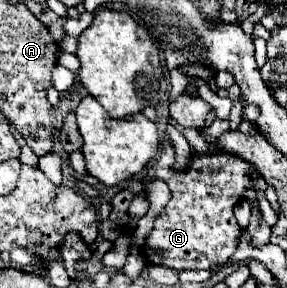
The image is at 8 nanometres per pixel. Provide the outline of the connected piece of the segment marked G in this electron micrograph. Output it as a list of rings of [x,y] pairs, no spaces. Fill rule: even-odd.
[[[164,138],[162,152],[146,178],[164,180],[170,186],[172,198],[164,212],[154,220],[154,228],[146,238],[146,260],[150,264],[164,264],[178,272],[208,270],[214,264],[226,264],[236,252],[242,230],[232,210],[242,200],[244,190],[254,186],[250,178],[250,164],[234,154],[192,156],[190,166],[182,172],[174,172],[172,164],[174,150],[168,138]]]

